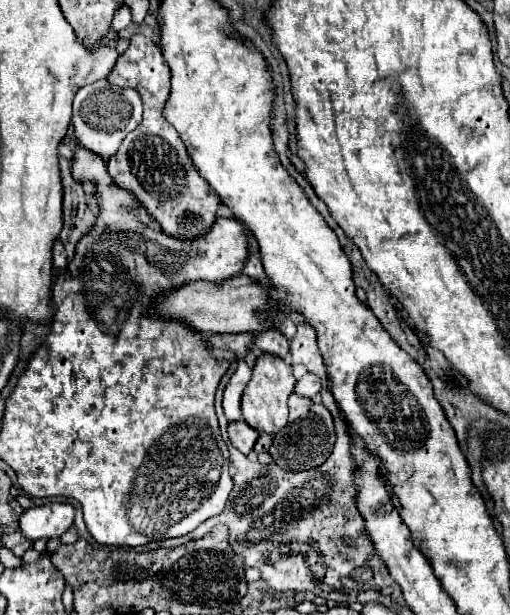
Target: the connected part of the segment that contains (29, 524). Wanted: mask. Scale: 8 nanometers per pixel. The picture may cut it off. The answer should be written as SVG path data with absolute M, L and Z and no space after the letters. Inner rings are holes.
M54 502L54 508L50 506L36 506L22 512L20 518L20 530L26 538L38 540L38 538L58 538L62 536L74 522L74 508L64 502Z

